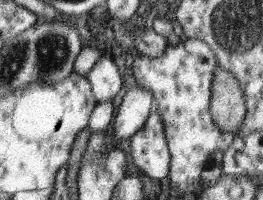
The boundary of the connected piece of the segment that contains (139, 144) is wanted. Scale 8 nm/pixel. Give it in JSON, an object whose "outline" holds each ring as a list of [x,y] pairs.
{"outline":[[[153,108],[142,129],[128,140],[134,166],[152,180],[161,181],[170,173],[171,152],[163,118]]]}

